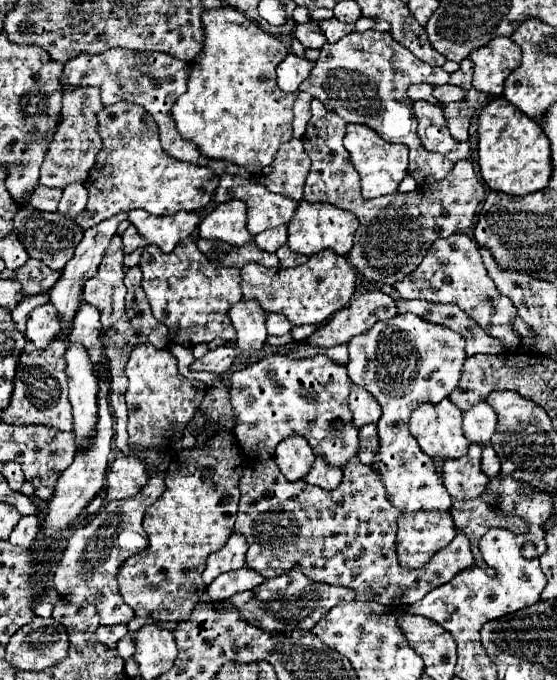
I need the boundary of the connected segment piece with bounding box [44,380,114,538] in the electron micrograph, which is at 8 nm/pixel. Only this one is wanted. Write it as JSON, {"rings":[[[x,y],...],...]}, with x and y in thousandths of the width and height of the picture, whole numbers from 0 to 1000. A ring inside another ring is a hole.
{"rings":[[[180,559],[176,565],[180,565],[180,579],[176,579],[176,632],[172,632],[172,641],[169,641],[165,656],[158,662],[136,665],[133,679],[104,703],[97,732],[86,738],[86,756],[83,756],[83,774],[79,774],[83,791],[104,791],[108,785],[115,785],[126,776],[126,771],[147,756],[147,750],[165,738],[165,732],[187,715],[194,674],[197,674],[197,662],[201,662],[201,641],[205,641],[201,626],[205,626],[205,618],[201,618],[197,597],[194,597],[197,562]]]}

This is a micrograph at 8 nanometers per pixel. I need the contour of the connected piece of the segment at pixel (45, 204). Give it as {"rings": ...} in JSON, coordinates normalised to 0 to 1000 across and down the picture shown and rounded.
{"rings":[[[68,274],[54,291],[54,303],[72,309],[72,312],[101,312],[104,297],[108,297],[111,279],[108,276],[86,276],[86,274]]]}

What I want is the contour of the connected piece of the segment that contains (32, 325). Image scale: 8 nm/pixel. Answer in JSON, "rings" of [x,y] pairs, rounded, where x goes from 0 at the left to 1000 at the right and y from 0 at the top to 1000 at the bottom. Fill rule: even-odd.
{"rings":[[[93,447],[68,450],[50,462],[47,476],[47,497],[72,515],[86,512],[93,500],[101,500],[111,491],[108,462],[101,462],[101,453]]]}

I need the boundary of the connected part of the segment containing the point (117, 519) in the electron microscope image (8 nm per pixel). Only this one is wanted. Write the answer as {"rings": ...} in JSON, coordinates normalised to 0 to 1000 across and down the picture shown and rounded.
{"rings":[[[276,697],[273,706],[266,706],[266,712],[251,721],[251,726],[244,726],[244,732],[197,738],[180,756],[169,759],[162,771],[144,774],[122,794],[108,832],[97,844],[97,862],[108,871],[108,876],[122,885],[172,885],[172,897],[187,921],[226,918],[241,909],[237,894],[215,876],[208,841],[223,829],[223,824],[230,824],[244,812],[255,812],[266,803],[266,791],[255,776],[255,762],[262,747],[276,741],[291,724],[294,697]]]}

